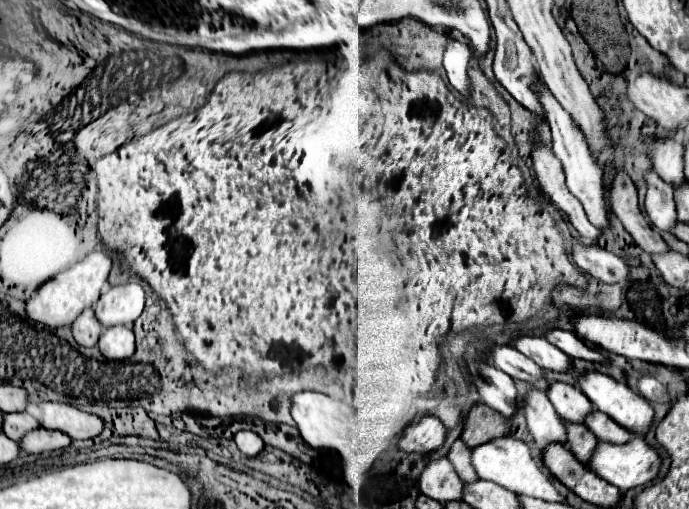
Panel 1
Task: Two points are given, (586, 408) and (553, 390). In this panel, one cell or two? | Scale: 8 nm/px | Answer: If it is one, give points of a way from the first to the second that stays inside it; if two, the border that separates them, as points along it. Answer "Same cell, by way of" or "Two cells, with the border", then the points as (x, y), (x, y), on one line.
Same cell, by way of (566, 403)

